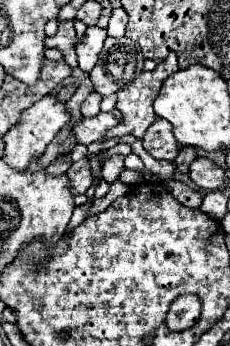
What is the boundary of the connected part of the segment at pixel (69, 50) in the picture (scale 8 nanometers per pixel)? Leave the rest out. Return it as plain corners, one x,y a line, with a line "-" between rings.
59,20
59,30
55,36
45,38
45,48
59,48
63,52
65,62
71,68
77,68
77,56
75,56
75,28
73,20

